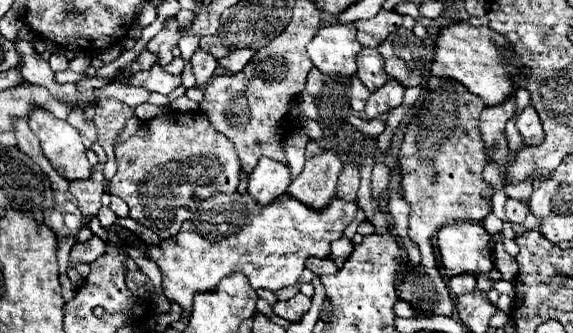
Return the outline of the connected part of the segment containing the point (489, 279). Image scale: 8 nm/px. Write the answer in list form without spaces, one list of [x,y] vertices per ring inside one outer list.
[[[491,270],[491,272],[487,272],[487,274],[479,274],[479,276],[477,276],[477,290],[479,290],[479,292],[489,292],[499,278],[501,278],[501,274],[499,274],[497,270]]]

